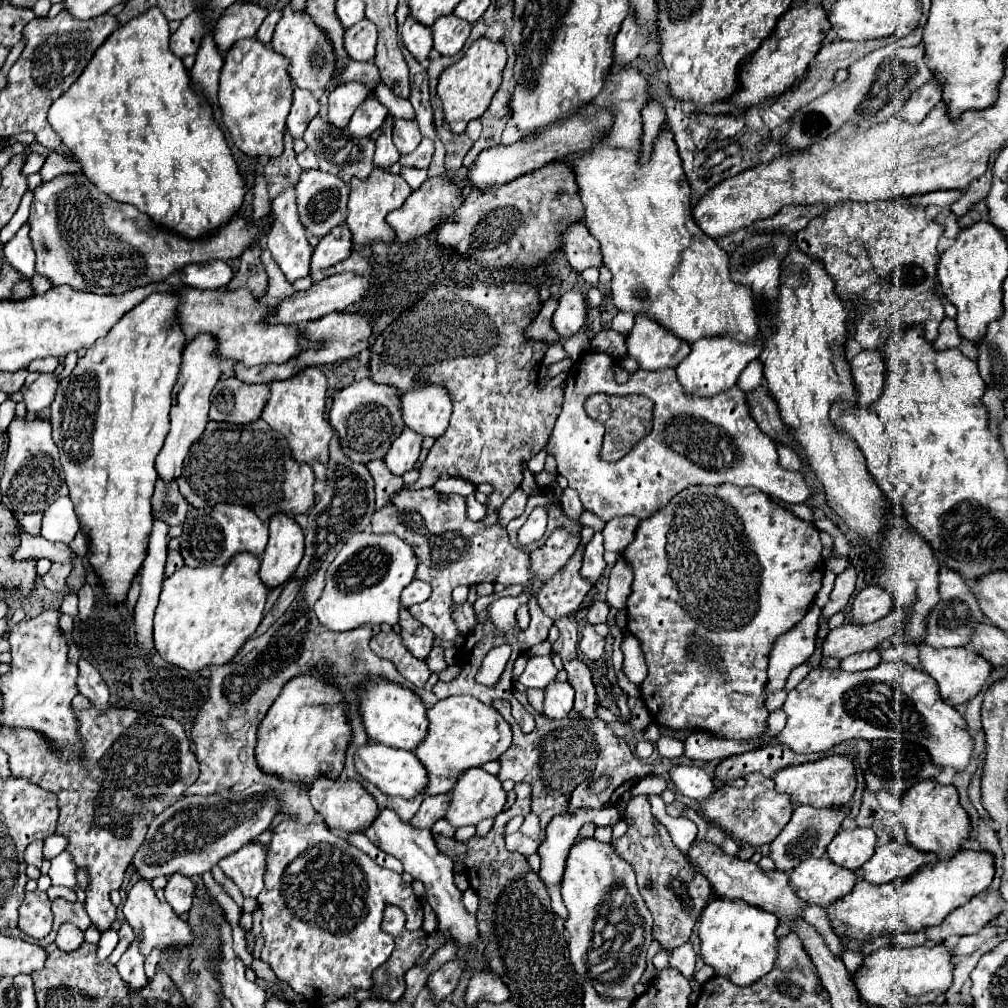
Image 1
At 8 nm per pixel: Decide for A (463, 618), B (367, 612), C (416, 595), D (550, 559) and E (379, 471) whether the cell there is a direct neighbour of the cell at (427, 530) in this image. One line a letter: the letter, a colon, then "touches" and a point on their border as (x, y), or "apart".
A: touches (455, 621)
B: touches (402, 541)
C: touches (430, 594)
D: touches (531, 567)
E: touches (389, 499)

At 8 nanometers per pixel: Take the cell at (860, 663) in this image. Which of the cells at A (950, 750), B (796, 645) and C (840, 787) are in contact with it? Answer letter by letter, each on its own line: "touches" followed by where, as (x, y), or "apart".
A: touches (859, 671)
B: apart
C: apart

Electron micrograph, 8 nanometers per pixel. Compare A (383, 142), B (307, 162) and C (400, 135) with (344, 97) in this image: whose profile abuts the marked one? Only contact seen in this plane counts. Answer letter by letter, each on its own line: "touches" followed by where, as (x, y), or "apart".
A: apart
B: apart
C: apart

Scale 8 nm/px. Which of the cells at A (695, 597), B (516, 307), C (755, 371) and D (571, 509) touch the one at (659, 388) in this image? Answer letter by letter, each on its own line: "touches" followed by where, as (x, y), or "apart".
A: touches (710, 484)
B: touches (560, 412)
C: touches (740, 388)
D: touches (578, 497)

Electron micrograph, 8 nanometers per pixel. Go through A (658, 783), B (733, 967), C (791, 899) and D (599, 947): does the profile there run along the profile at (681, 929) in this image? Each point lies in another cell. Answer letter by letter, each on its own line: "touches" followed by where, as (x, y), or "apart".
A: touches (640, 795)
B: touches (701, 911)
C: touches (708, 881)
D: touches (637, 887)

